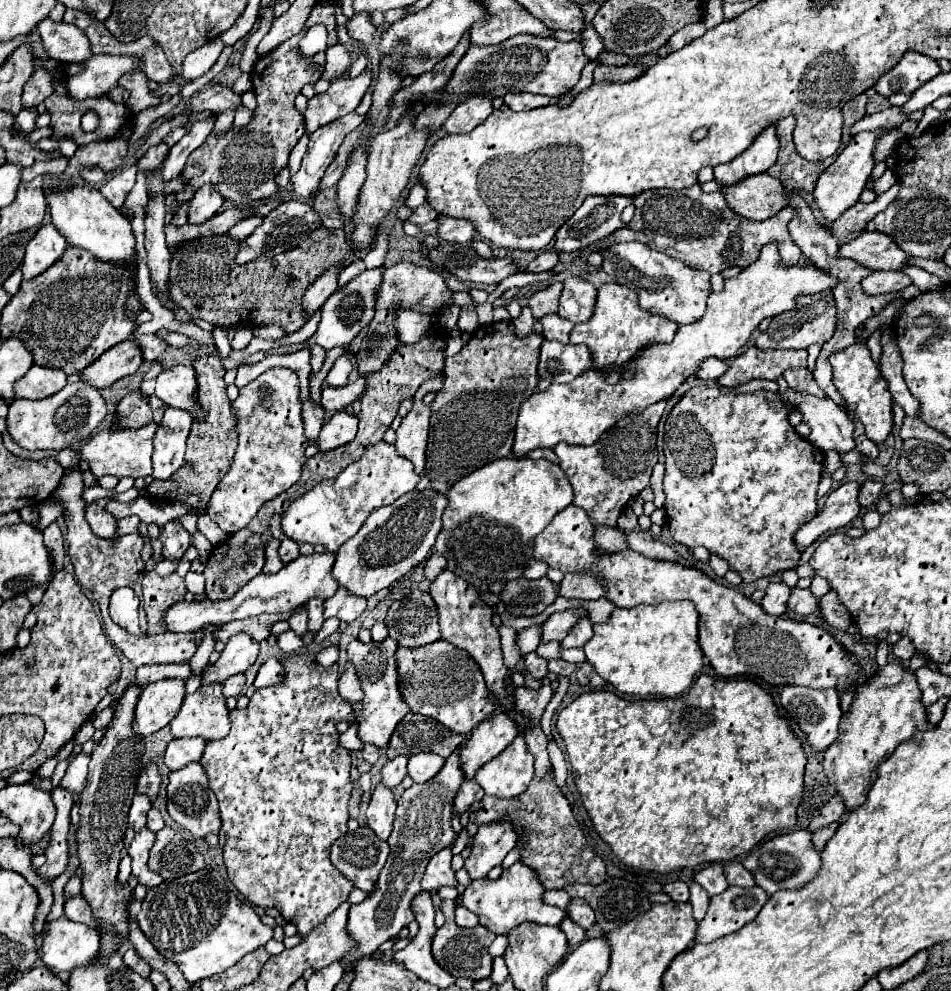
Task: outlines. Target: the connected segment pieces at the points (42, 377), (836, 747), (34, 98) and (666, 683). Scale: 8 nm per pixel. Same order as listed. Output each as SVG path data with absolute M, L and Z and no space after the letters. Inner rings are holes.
M37 364L15 382L15 398L47 398L67 384L65 372L57 368L39 368Z
M889 662L879 668L867 684L855 690L849 712L843 714L839 724L839 738L825 752L823 768L831 784L837 788L837 794L845 800L849 810L859 808L867 800L867 792L877 779L875 768L887 760L895 748L911 740L915 732L929 728L925 706L921 704L921 690L915 680L915 672L903 668L897 662Z
M39 68L37 72L33 72L31 80L27 80L25 88L23 88L23 108L37 108L41 102L45 102L47 96L51 96L53 92L53 76L51 72Z
M689 600L663 602L659 606L639 604L631 610L613 608L607 622L593 626L593 638L583 646L583 650L587 650L587 662L597 670L603 680L611 682L621 694L639 698L649 694L677 698L695 682L695 676L703 666L703 652L699 650L697 642L697 618L699 614Z

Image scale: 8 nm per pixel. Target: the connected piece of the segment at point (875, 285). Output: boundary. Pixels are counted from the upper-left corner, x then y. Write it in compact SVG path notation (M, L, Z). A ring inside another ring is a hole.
M871 272L863 282L863 292L869 296L877 294L887 294L887 292L899 292L907 286L911 286L911 278L905 272Z

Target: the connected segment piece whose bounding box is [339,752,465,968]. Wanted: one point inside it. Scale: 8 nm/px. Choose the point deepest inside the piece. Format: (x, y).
(422, 826)

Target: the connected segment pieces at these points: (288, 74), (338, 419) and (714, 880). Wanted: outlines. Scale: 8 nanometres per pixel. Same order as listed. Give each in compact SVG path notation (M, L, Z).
M303 32L285 40L273 52L255 62L251 80L257 96L257 108L251 122L243 128L233 126L219 136L209 136L207 142L189 156L181 172L189 186L199 188L209 182L225 200L237 206L247 206L255 200L265 200L277 194L279 186L275 184L275 176L287 166L293 146L305 134L303 116L295 110L295 96L305 84L315 84L325 68L325 52L311 58L299 56L297 44L301 38Z
M345 410L335 412L333 418L323 424L321 434L317 436L317 448L319 452L327 452L333 448L339 448L343 444L349 444L357 434L357 416L347 414Z
M711 864L711 866L703 868L701 872L695 874L695 882L701 884L709 892L709 896L721 894L729 886L729 882L723 874L723 864Z

